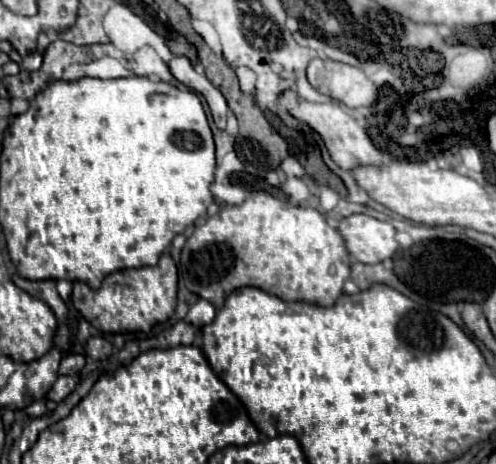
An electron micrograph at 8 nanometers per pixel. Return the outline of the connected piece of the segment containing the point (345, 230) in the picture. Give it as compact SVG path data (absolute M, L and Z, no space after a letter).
M368 215L344 217L338 225L338 231L346 243L348 253L356 261L368 265L382 263L384 259L394 257L400 245L410 247L414 243L406 231L398 231L396 235L396 229L388 221L378 221Z

